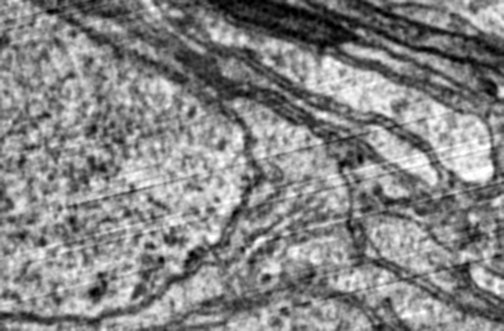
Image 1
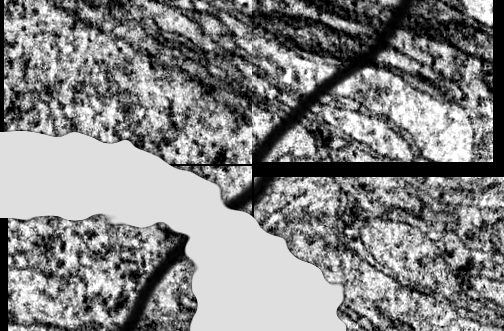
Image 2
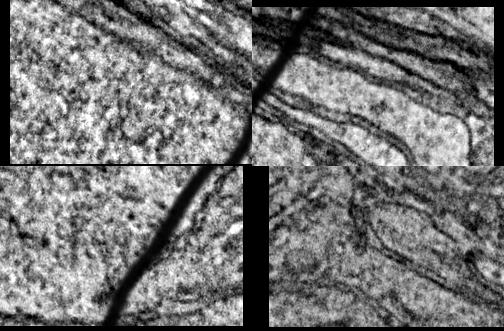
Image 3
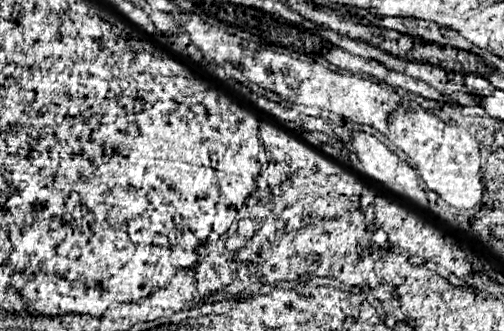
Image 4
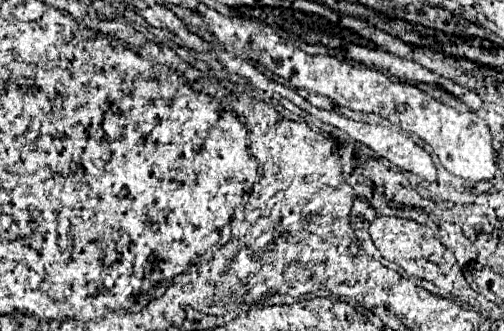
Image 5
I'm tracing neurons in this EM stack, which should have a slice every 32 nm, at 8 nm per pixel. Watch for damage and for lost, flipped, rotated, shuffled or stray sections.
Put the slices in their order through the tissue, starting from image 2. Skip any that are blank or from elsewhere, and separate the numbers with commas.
2, 5, 3, 1, 4

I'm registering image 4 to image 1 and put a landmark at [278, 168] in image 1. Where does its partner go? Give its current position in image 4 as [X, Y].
[288, 155]

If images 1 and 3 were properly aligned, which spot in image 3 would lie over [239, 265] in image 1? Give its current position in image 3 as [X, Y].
[213, 252]

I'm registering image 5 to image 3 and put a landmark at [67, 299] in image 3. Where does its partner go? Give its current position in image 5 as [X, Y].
[61, 296]

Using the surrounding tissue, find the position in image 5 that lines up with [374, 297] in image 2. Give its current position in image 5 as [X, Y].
[382, 293]

